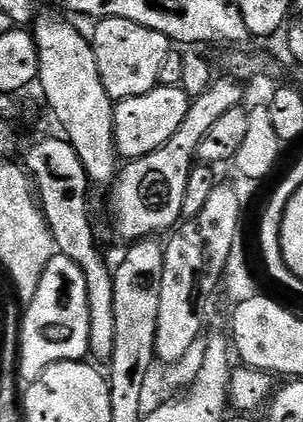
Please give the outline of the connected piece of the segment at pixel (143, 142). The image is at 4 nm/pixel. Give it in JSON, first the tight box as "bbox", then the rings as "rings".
{"bbox":[114,87,192,160],"rings":[[[154,87],[140,97],[121,100],[114,109],[114,144],[123,160],[139,159],[160,149],[184,125],[192,102],[181,87]]]}

